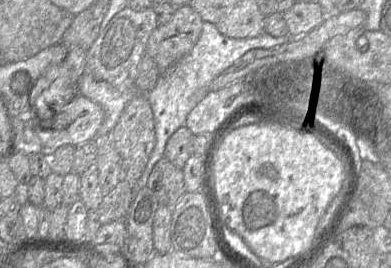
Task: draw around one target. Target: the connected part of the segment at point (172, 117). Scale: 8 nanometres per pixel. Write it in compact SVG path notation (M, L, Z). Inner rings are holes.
M203 21L200 37L192 50L169 71L160 75L156 86L145 93L154 115L156 144L141 177L137 181L130 181L134 185L134 197L138 191L147 186L147 180L153 167L165 154L168 139L180 127L185 126L190 111L210 92L210 83L248 51L258 48L271 48L292 38L297 37L291 37L289 34L286 37L273 37L264 32L253 38L229 38L221 34L215 24Z

